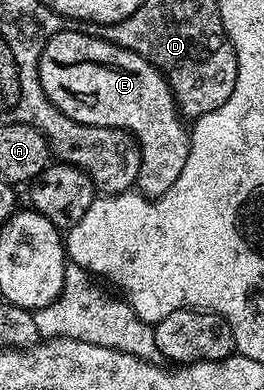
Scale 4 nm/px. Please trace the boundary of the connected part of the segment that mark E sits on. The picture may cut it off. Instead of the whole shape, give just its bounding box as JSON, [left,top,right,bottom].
[39,27,191,199]

